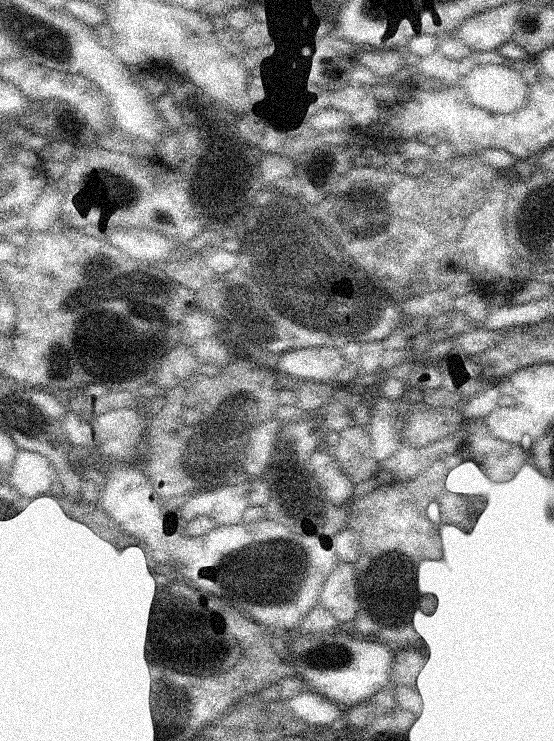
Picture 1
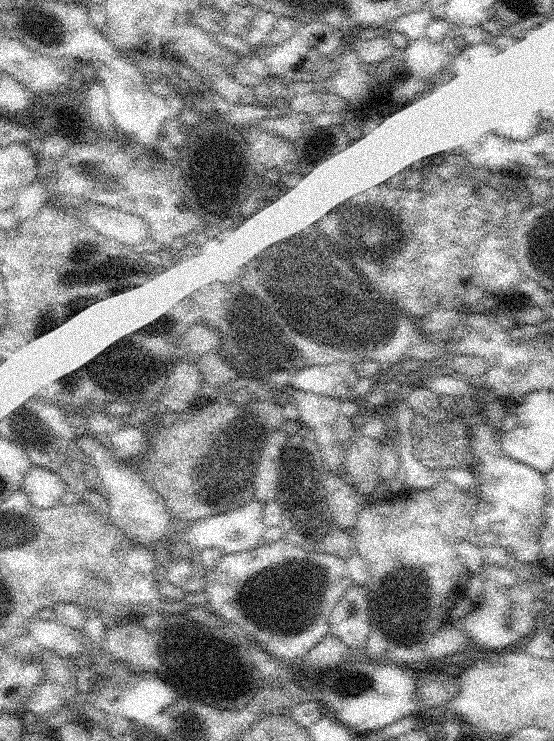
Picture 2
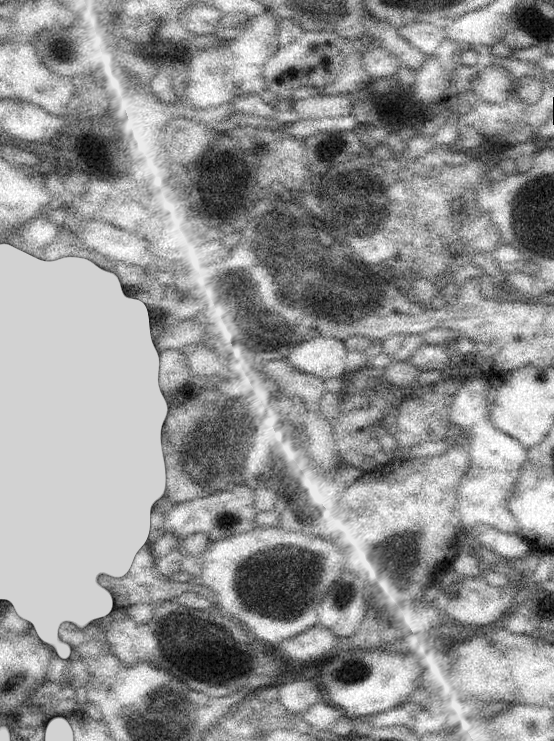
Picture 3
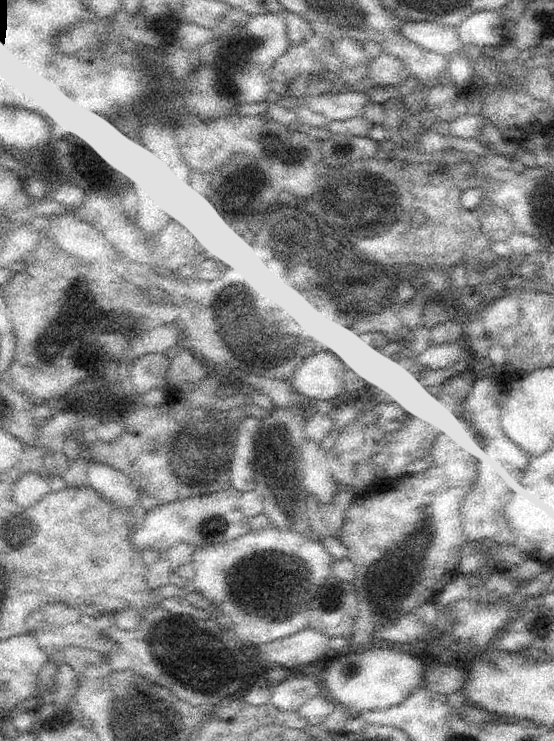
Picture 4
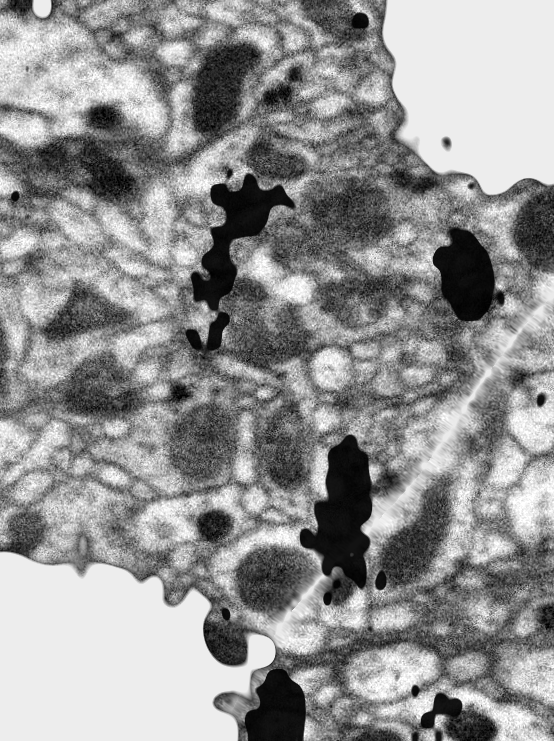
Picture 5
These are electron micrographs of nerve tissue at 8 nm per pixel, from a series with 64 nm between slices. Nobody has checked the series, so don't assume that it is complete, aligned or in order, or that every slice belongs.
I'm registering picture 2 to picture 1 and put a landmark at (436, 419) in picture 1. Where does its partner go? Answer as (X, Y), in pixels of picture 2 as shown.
(448, 439)

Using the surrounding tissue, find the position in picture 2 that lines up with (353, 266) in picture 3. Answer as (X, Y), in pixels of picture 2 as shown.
(369, 294)

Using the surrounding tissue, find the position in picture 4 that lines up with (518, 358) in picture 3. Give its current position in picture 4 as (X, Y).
(530, 356)

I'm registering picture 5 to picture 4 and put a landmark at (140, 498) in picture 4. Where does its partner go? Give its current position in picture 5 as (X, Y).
(144, 495)

